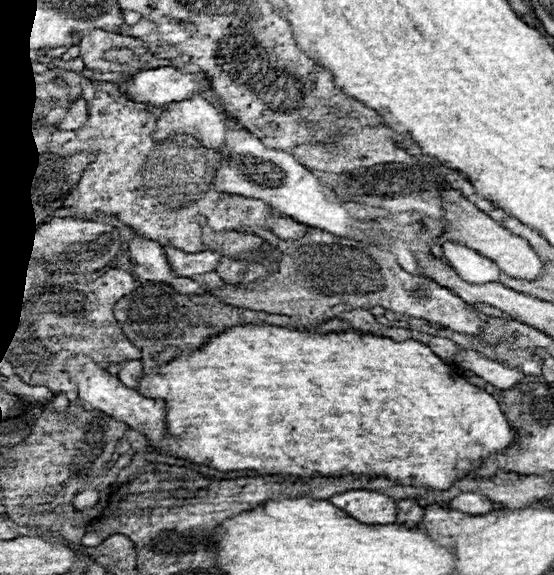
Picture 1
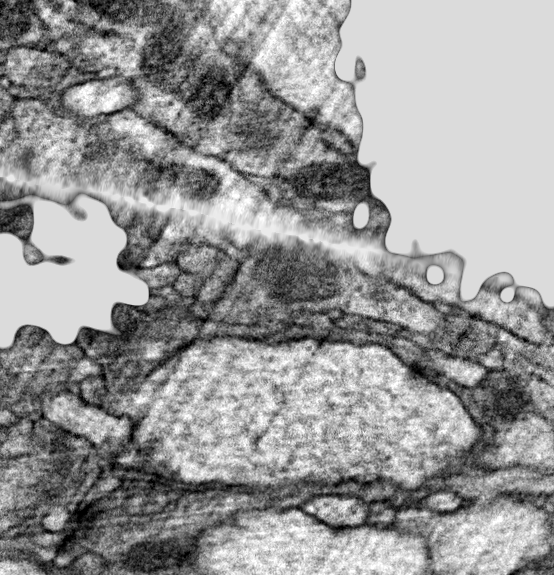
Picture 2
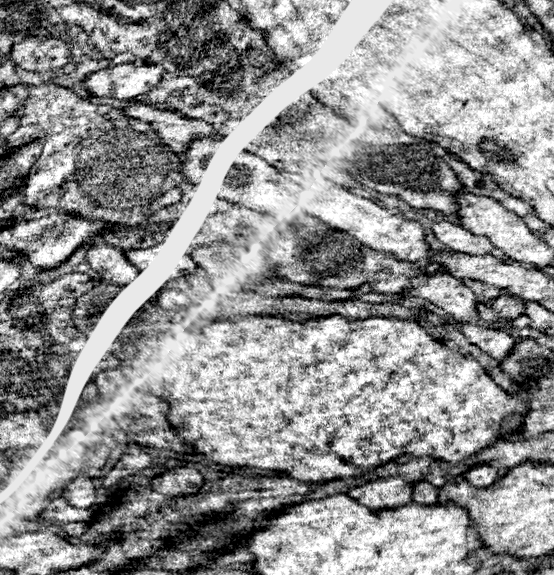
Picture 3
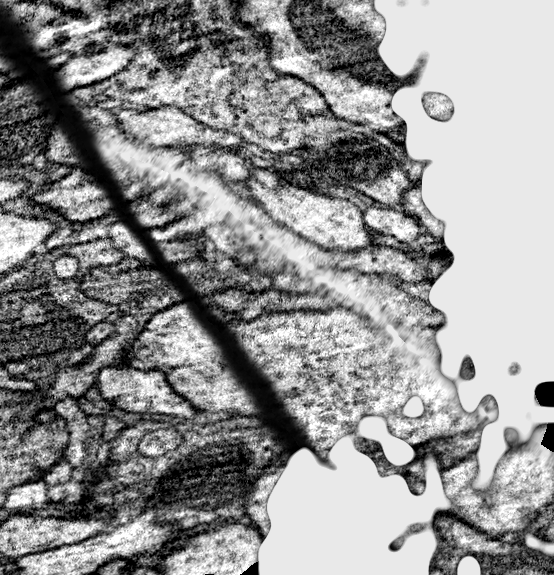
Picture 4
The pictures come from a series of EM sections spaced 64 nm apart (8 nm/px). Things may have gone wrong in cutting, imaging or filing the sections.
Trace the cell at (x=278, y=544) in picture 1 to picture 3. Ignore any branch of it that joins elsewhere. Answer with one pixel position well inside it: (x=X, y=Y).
(x=322, y=550)

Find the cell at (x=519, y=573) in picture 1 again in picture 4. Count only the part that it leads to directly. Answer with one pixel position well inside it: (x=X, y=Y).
(x=505, y=490)

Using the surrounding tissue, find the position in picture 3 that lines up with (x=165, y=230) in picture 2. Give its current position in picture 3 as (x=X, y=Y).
(x=162, y=212)

